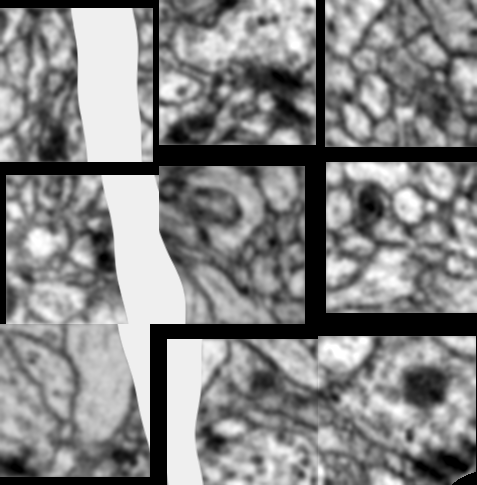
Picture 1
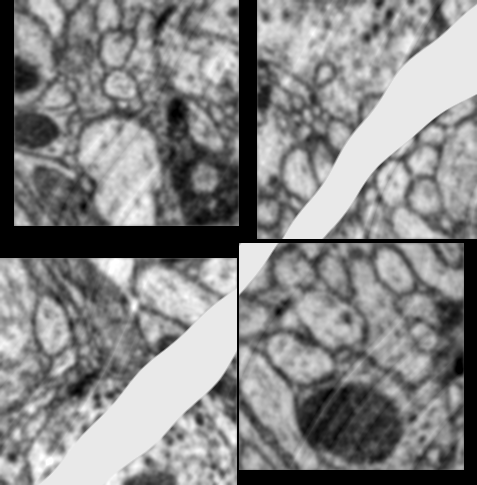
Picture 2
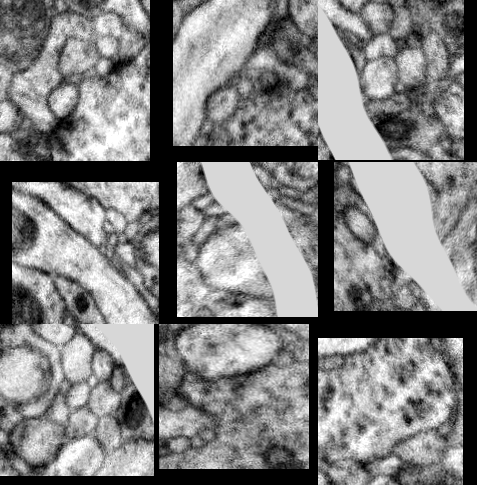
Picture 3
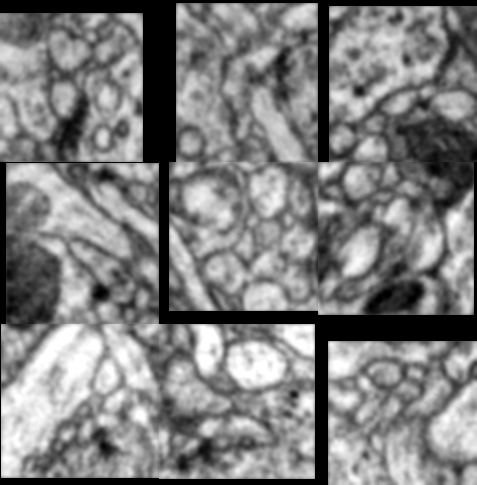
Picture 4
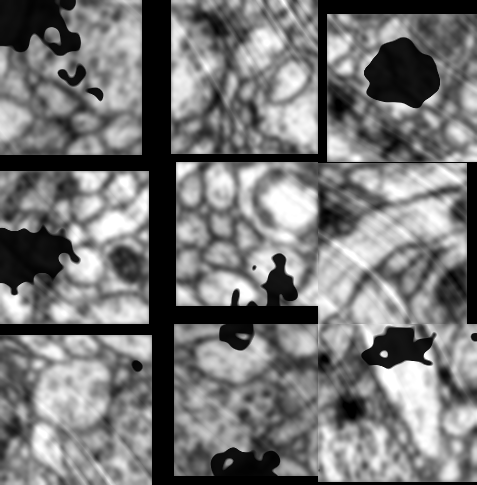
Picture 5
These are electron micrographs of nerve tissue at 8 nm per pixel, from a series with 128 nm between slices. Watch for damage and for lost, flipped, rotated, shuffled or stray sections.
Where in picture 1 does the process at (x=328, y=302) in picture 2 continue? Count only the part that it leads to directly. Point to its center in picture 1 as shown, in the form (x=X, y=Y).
(x=330, y=270)

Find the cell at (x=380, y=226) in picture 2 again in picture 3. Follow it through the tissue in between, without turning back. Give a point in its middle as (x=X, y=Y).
(x=135, y=414)

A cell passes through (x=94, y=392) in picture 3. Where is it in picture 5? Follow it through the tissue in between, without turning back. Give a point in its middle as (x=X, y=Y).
(x=192, y=230)

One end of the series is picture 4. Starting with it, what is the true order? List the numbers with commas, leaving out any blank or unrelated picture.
4, 3, 5, 1, 2

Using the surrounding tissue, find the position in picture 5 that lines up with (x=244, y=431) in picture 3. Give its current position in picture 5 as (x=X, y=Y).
(x=228, y=434)

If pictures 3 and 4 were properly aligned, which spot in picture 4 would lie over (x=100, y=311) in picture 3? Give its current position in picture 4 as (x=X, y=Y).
(x=129, y=273)

